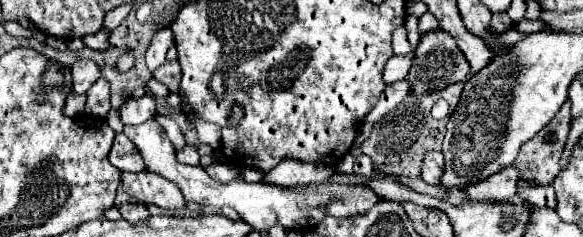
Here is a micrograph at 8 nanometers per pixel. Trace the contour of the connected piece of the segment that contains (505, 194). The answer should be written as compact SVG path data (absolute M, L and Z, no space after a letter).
M507 166L503 168L503 172L497 172L495 176L479 182L479 184L471 184L471 188L465 188L465 194L469 198L469 202L477 202L477 200L501 200L507 202L511 200L511 192L517 190L517 178L519 178L519 168L517 166Z

